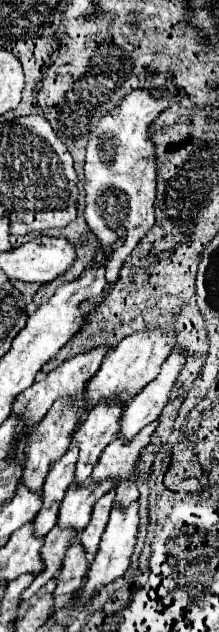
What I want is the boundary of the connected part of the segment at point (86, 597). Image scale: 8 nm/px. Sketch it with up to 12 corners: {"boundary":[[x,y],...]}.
{"boundary":[[137,503],[111,509],[99,551],[71,609],[127,571],[139,525]]}

